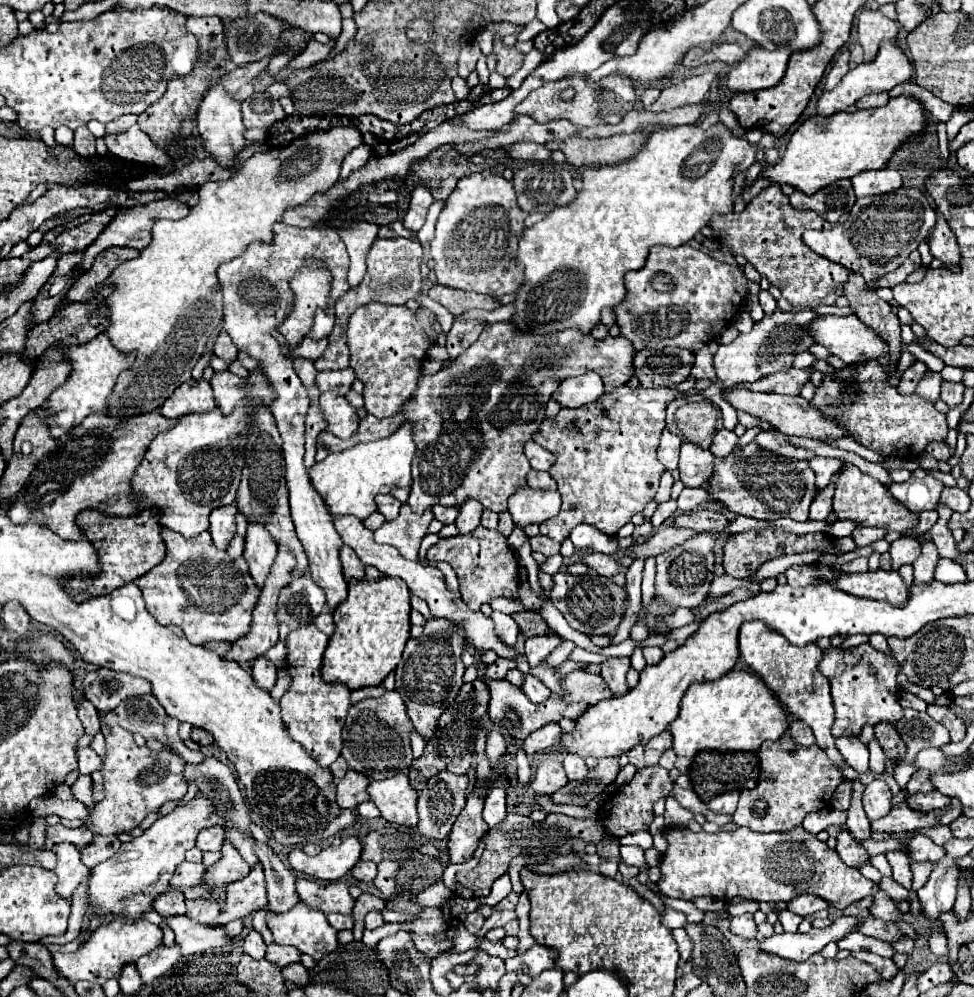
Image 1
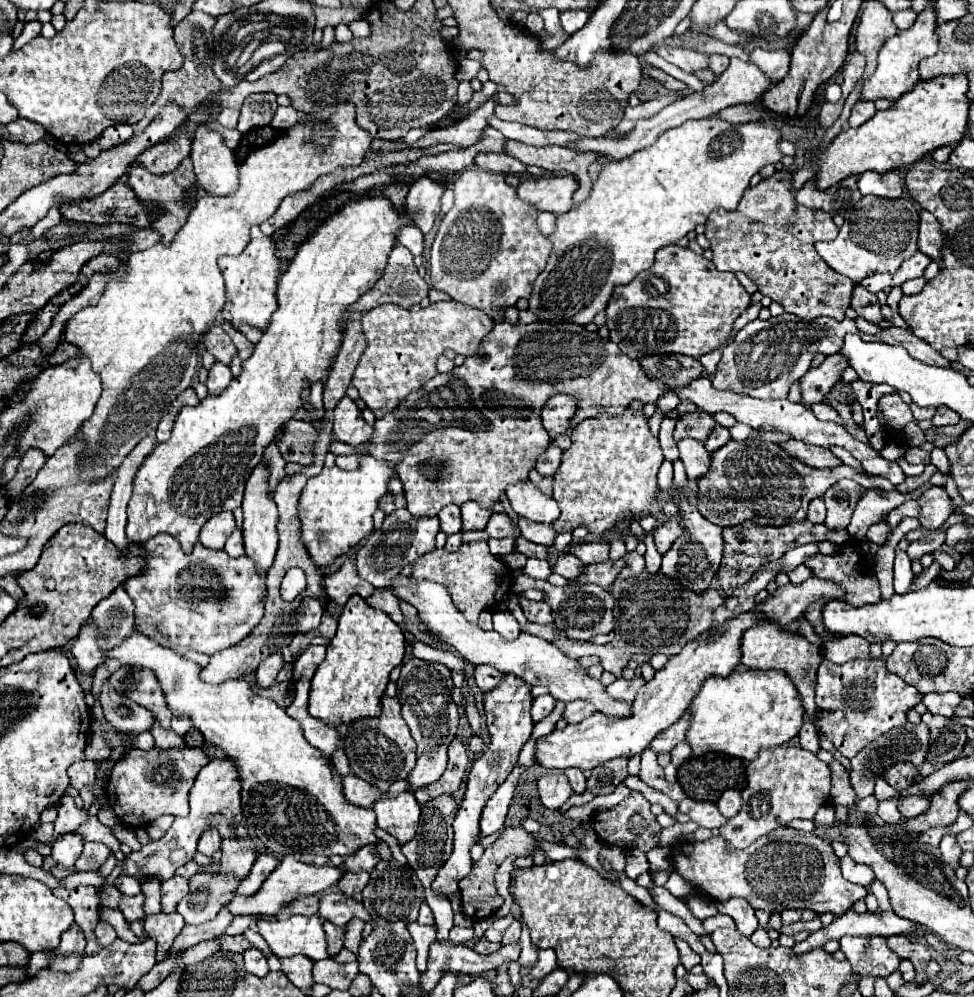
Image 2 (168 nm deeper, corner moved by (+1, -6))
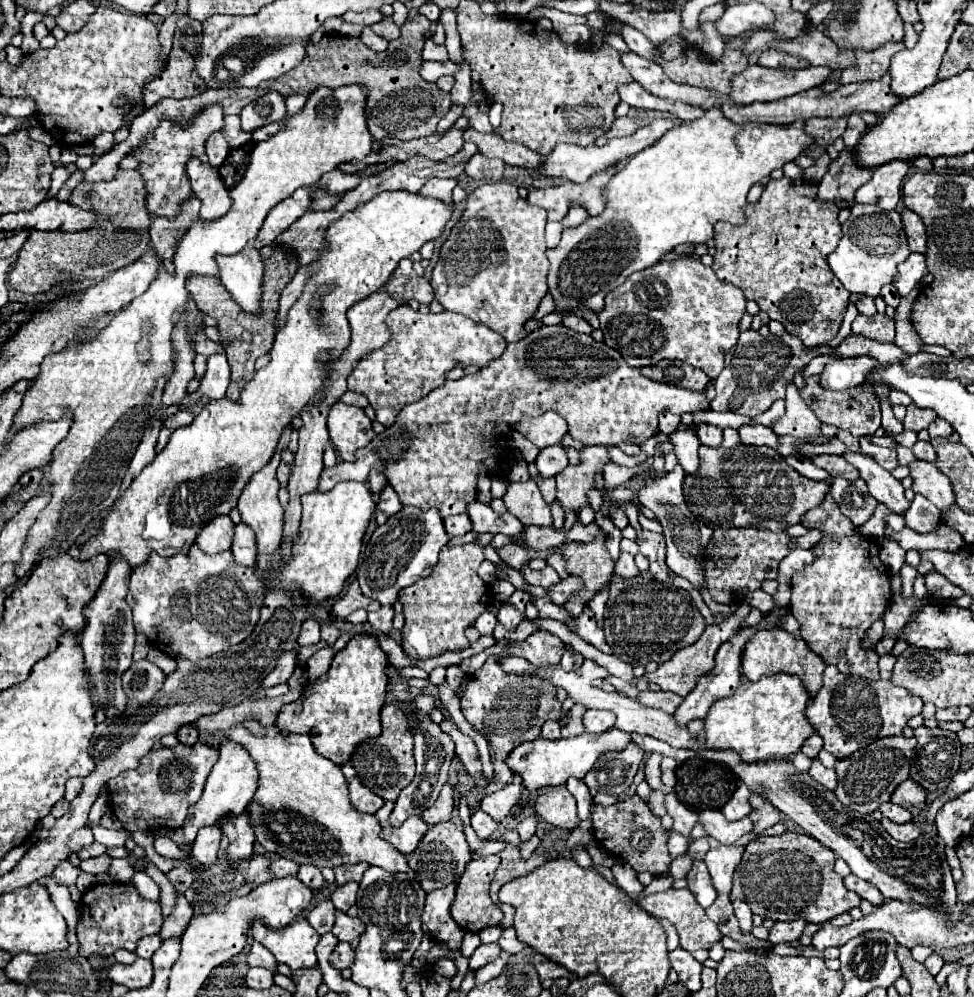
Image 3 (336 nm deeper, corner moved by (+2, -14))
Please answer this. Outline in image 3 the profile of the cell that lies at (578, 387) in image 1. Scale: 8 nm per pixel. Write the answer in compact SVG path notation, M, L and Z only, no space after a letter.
M544 412L542 416L524 416L516 430L522 432L530 442L538 448L548 448L560 444L562 436L566 434L566 420L558 412Z

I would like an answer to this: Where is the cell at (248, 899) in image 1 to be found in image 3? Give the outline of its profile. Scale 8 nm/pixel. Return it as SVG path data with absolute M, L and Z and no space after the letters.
M278 858L278 860L274 860L272 864L270 864L270 872L278 878L278 876L294 876L296 872L298 872L298 864L296 862L292 862L292 860L286 860L286 858Z

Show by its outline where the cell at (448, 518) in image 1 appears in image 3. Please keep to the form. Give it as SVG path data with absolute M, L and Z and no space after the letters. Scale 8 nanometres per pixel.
M458 514L458 516L448 516L444 518L444 528L446 532L452 536L464 536L466 532L470 532L472 522L468 518L468 514Z

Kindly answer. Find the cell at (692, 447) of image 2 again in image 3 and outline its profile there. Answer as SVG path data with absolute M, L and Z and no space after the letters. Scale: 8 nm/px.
M680 426L674 434L670 434L670 442L674 444L674 454L684 472L694 474L698 468L698 448L700 448L696 432L688 430L686 426Z

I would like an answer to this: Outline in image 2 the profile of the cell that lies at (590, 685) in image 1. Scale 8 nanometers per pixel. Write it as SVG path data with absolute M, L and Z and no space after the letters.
M635 676L631 680L625 680L625 678L617 678L611 686L607 686L609 694L617 700L625 700L625 702L633 702L637 692L643 688L645 680L641 676Z

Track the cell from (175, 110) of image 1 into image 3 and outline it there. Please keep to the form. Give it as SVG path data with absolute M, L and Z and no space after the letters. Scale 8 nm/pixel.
M182 18L178 20L178 26L176 26L176 34L174 34L174 44L172 44L172 52L168 56L168 64L166 64L166 70L156 76L150 84L148 84L148 90L144 92L144 104L146 108L152 108L158 100L162 98L190 98L190 96L196 96L196 94L202 94L206 88L200 86L198 82L204 82L200 78L200 74L196 74L196 54L200 54L200 42L202 42L202 26L200 22L192 20L192 18Z

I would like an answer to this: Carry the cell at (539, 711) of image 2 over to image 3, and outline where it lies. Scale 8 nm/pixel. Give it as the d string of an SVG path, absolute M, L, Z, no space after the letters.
M558 720L544 722L542 730L540 730L540 736L548 738L548 740L558 740L560 738L560 724L558 724Z

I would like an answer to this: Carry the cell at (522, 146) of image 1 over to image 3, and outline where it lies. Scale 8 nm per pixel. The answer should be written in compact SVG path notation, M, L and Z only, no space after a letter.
M476 154L468 160L466 164L466 174L470 178L476 178L476 180L484 180L484 182L498 182L502 180L502 174L504 174L504 162L498 160L498 158L486 158L482 154Z

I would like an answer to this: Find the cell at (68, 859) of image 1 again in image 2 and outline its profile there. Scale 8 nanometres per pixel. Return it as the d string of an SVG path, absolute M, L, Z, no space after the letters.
M71 832L71 834L65 834L63 838L59 838L55 844L53 844L53 858L57 860L57 864L65 866L65 868L73 868L75 860L79 858L81 850L83 850L83 836Z

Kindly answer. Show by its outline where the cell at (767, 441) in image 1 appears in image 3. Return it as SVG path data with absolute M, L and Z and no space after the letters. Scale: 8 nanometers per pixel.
M822 454L822 456L812 456L810 460L814 462L814 466L826 470L832 478L836 478L836 476L842 476L842 478L848 478L848 480L858 478L858 470L854 466L850 466L842 456Z

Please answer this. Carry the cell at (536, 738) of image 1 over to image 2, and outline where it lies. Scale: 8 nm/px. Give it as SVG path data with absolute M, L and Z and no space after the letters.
M515 768L509 774L509 778L501 784L501 788L487 800L487 804L483 808L483 814L481 814L481 832L483 832L483 836L489 836L489 834L497 832L505 824L507 808L511 804L513 790L515 790L515 784L517 784L519 776L521 776L521 772L519 772L519 768Z

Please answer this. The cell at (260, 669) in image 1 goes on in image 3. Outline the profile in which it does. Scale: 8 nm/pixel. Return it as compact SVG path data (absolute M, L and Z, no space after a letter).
M292 650L292 652L286 652L284 664L278 664L278 666L264 678L262 686L264 686L264 688L272 688L272 686L276 686L276 684L286 682L286 680L292 676L294 668L296 668L296 652Z

